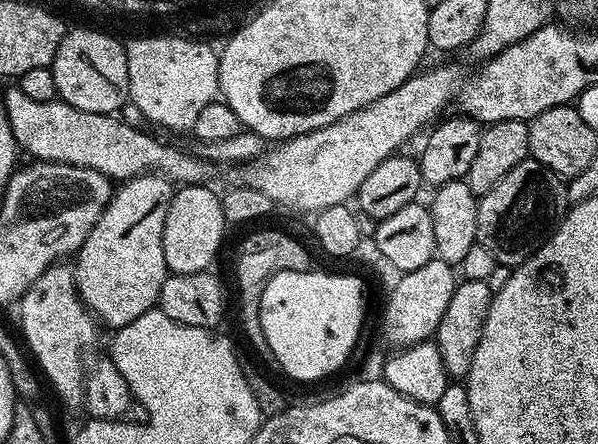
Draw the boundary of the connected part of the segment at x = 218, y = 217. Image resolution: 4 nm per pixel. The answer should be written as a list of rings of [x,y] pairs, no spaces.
[[[211,185],[180,186],[173,193],[172,203],[166,212],[166,224],[162,228],[162,252],[166,256],[166,264],[173,274],[202,274],[216,258],[220,245],[224,242],[224,213],[220,203],[220,194],[211,190]]]

